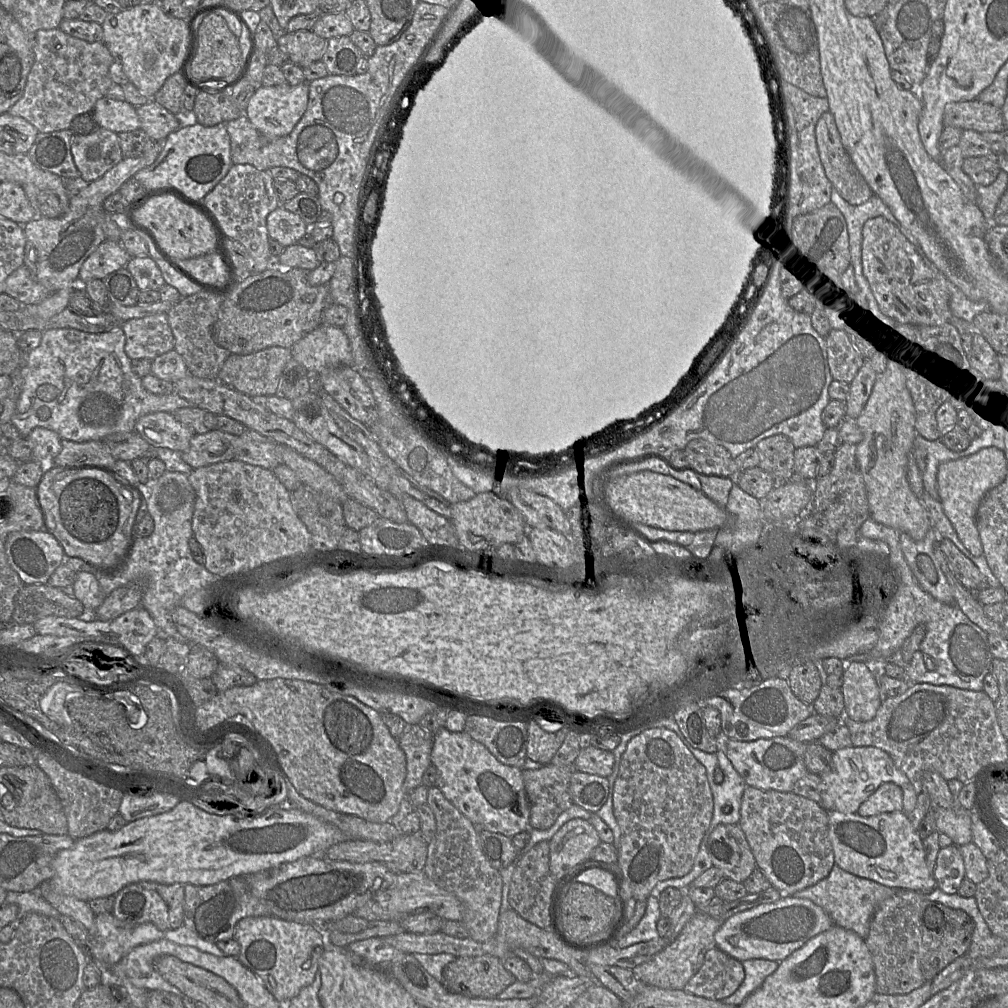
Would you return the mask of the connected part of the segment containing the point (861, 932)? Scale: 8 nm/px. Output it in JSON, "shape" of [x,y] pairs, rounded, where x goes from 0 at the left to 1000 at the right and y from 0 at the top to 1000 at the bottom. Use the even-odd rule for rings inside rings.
{"shape":[[[828,856],[821,869],[810,877],[793,883],[784,889],[805,893],[822,908],[827,917],[845,923],[856,932],[859,932],[868,902],[875,894],[885,889],[888,884],[889,882],[880,880],[864,872],[844,867]]]}

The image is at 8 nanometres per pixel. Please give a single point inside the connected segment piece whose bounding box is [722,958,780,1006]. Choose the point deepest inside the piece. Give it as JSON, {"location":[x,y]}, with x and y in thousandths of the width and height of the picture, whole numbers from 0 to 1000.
{"location":[750,962]}

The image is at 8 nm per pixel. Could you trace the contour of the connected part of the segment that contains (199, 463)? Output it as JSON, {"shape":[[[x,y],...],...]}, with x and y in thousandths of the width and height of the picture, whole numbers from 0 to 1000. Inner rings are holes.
{"shape":[[[215,426],[193,431],[188,445],[180,449],[181,455],[191,465],[230,456],[234,450],[235,435],[235,432]]]}

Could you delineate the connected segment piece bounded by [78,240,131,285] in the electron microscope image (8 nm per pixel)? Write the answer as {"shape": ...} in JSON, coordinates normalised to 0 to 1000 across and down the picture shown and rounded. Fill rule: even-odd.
{"shape":[[[104,238],[82,261],[77,282],[82,283],[91,277],[103,277],[119,266],[125,265],[130,254],[120,240]]]}

